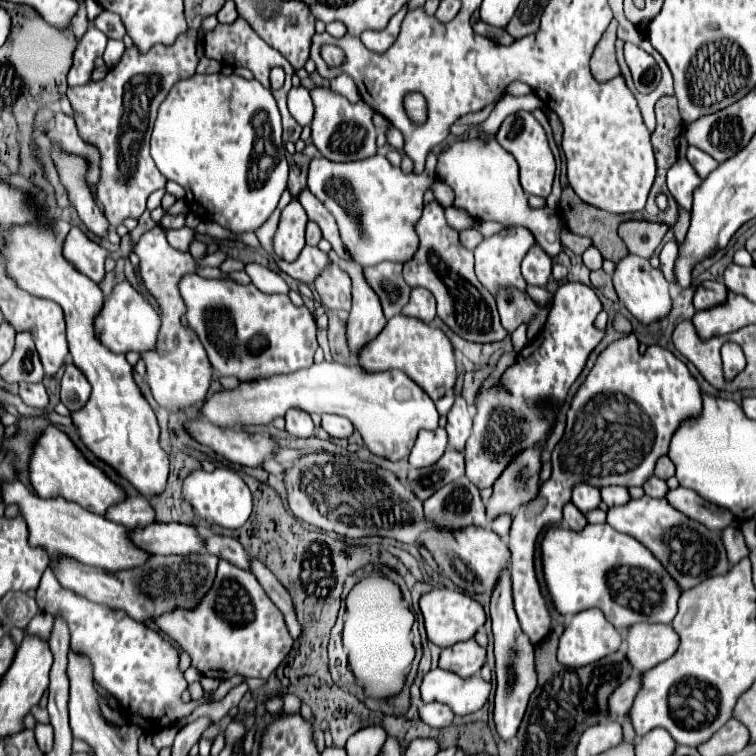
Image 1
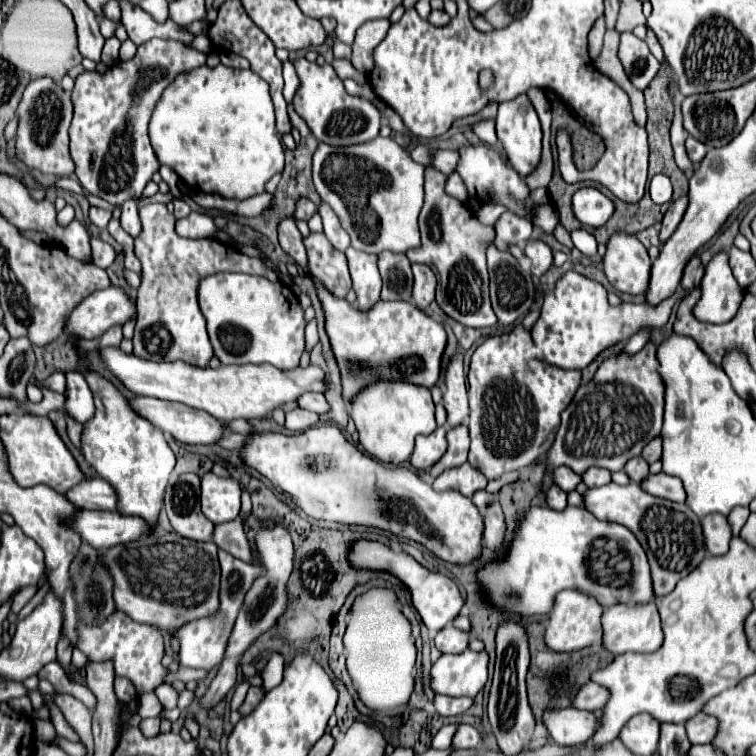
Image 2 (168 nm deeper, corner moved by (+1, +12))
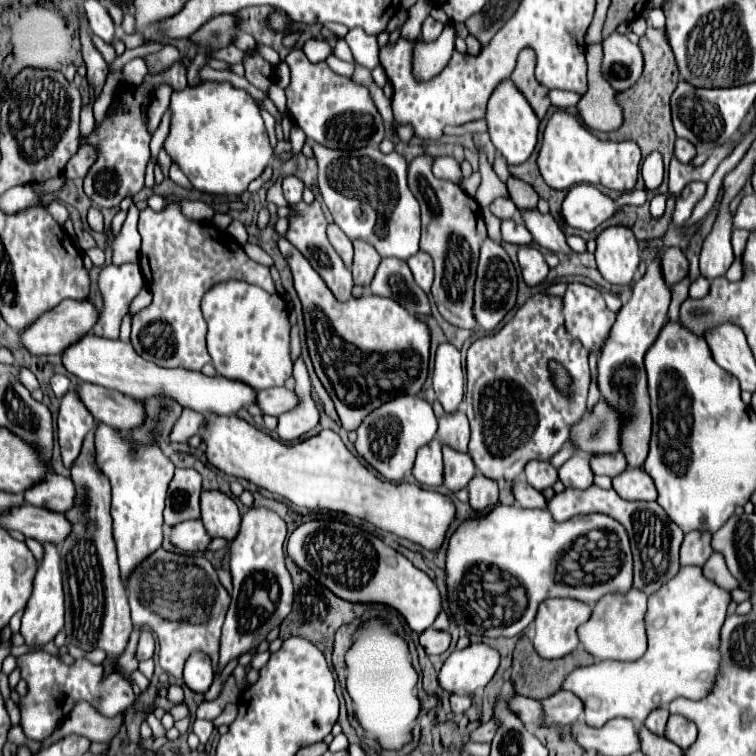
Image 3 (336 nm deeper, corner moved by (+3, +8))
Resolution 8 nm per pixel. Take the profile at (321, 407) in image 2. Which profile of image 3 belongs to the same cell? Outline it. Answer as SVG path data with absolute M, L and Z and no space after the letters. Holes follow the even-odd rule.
M284 386L260 390L256 394L256 406L262 410L262 414L280 416L280 414L288 412L290 408L294 408L294 404L298 404L296 394L292 390L286 390Z

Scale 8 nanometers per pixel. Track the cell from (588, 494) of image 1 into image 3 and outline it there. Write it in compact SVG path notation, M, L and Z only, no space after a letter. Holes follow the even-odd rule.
M530 460L526 466L524 466L524 474L526 474L526 482L536 488L536 490L544 490L544 488L550 488L558 478L556 478L556 468L546 462L538 462L538 460Z

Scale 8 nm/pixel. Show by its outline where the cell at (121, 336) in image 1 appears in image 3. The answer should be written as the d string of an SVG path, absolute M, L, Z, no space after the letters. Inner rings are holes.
M62 300L62 304L44 312L32 324L28 324L20 334L20 342L32 356L60 354L62 348L66 348L66 344L70 344L70 340L78 340L78 336L82 336L82 332L90 332L96 318L98 318L98 310L88 300L82 300L82 302Z

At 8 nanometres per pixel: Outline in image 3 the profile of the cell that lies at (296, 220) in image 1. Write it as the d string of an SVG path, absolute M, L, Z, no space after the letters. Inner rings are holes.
M278 240L278 250L292 270L294 288L302 302L306 346L314 372L330 394L342 428L356 430L370 412L388 400L420 394L428 376L430 356L430 332L426 324L392 298L366 294L340 302L288 240Z

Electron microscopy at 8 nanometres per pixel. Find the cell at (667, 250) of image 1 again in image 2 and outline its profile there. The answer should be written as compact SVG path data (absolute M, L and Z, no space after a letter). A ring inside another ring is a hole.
M680 198L680 200L674 200L668 208L668 212L664 214L664 220L662 220L662 228L660 228L660 244L664 244L676 230L676 226L680 224L684 212L686 212L686 206L688 206L688 198Z

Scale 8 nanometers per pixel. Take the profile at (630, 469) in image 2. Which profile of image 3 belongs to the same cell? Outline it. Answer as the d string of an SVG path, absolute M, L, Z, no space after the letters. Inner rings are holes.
M620 452L612 454L592 454L590 456L590 468L594 474L604 474L604 476L618 476L618 472L626 470L626 460Z

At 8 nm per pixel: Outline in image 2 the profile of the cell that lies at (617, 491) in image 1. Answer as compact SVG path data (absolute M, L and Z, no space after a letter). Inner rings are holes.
M588 468L588 472L582 474L582 482L588 488L596 488L596 486L604 486L608 482L612 482L612 472L606 468Z

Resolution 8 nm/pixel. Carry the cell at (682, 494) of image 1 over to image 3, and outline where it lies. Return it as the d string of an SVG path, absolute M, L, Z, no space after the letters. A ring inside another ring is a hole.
M626 468L626 472L612 478L612 488L624 500L656 500L654 482L642 468Z

